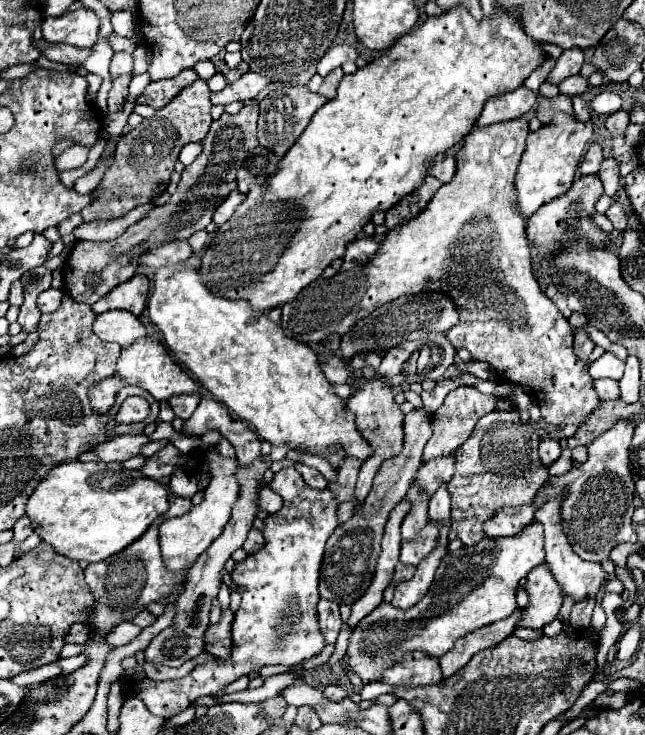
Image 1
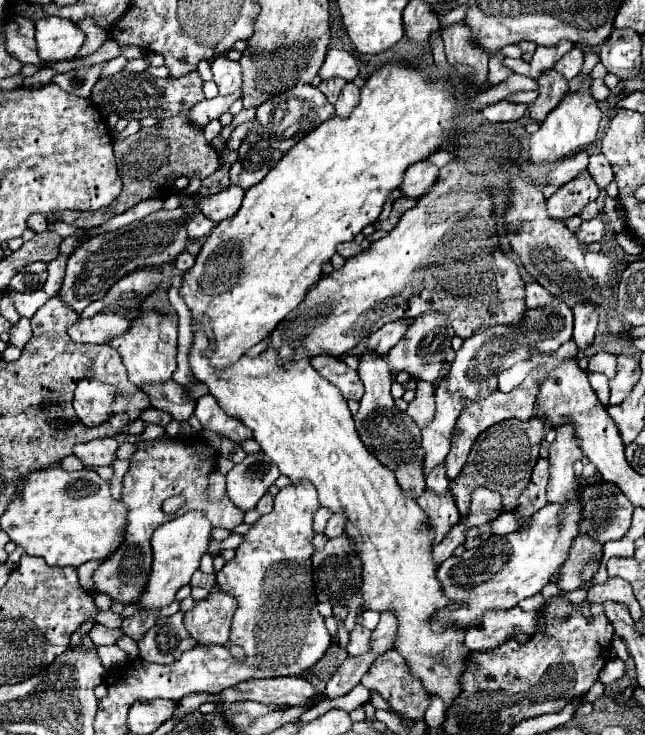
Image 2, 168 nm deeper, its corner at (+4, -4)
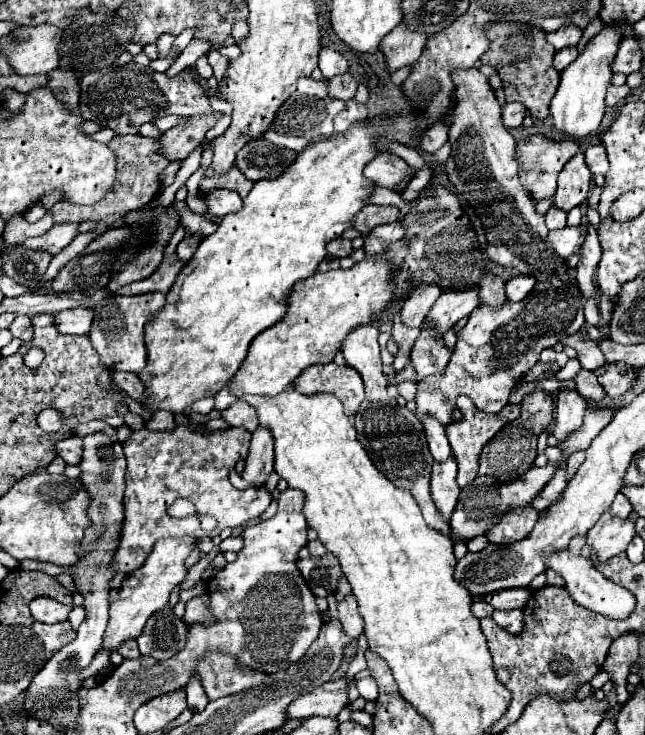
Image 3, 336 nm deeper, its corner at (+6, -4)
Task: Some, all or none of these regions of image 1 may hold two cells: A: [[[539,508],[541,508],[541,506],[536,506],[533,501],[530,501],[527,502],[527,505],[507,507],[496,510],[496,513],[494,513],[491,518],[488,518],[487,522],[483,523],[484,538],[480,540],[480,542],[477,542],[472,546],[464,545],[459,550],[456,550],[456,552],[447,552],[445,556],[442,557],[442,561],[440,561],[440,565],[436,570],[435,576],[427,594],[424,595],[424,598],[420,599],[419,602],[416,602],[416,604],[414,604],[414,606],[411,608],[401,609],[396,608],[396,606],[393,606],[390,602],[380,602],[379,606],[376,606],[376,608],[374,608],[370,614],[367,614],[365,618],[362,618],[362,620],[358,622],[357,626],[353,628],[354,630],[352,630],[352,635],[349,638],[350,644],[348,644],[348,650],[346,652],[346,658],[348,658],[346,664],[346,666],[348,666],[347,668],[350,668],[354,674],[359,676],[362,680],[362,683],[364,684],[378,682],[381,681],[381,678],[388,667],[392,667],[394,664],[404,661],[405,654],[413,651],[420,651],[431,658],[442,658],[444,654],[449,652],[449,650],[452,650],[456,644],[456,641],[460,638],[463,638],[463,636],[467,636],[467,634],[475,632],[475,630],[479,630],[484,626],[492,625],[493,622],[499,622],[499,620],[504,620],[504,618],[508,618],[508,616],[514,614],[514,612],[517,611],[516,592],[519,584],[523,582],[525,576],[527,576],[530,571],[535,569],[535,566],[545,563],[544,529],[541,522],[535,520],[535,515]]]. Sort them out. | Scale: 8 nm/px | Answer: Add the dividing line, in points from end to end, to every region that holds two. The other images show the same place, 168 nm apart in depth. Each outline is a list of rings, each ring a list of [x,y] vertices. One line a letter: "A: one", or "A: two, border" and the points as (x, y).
A: two, border (534, 518), (530, 524), (515, 535), (484, 538)

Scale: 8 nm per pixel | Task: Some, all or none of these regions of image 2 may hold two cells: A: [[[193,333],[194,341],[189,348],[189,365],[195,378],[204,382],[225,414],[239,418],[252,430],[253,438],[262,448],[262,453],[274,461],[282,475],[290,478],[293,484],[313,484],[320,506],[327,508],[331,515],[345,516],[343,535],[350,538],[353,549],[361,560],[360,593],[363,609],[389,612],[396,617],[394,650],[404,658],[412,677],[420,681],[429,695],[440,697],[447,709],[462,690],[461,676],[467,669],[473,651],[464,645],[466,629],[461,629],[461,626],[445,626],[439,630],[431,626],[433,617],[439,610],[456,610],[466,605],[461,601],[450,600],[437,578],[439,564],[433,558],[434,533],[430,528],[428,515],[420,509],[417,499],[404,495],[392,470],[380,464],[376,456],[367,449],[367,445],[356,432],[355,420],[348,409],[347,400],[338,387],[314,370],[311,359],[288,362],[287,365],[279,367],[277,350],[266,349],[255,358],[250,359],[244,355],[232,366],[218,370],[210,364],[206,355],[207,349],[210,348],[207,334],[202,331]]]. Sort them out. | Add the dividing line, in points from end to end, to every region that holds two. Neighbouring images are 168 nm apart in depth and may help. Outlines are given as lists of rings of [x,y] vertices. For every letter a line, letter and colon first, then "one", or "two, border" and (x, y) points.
A: one

